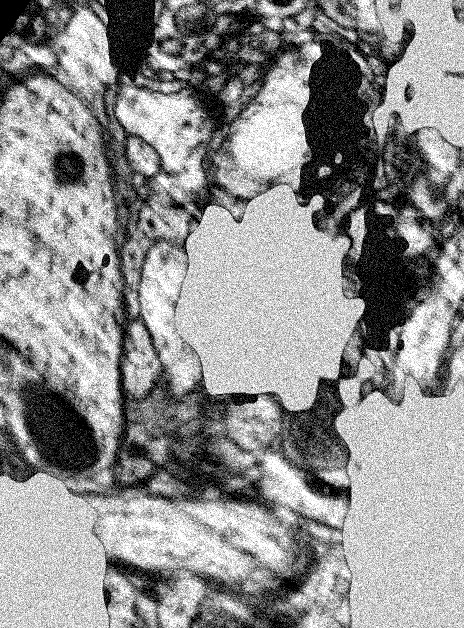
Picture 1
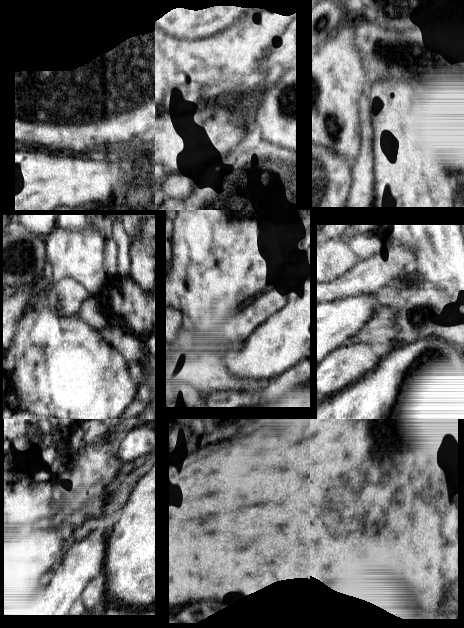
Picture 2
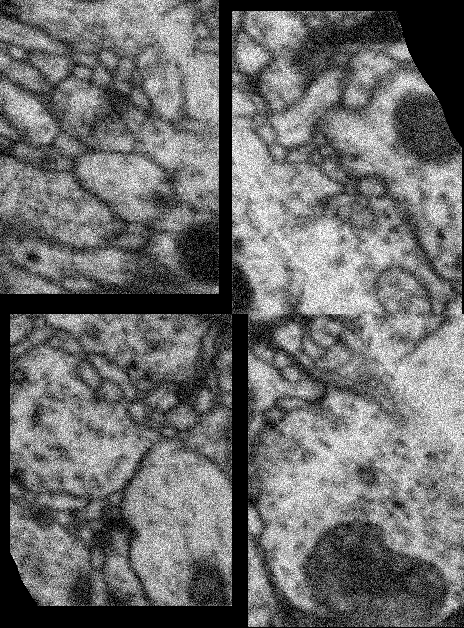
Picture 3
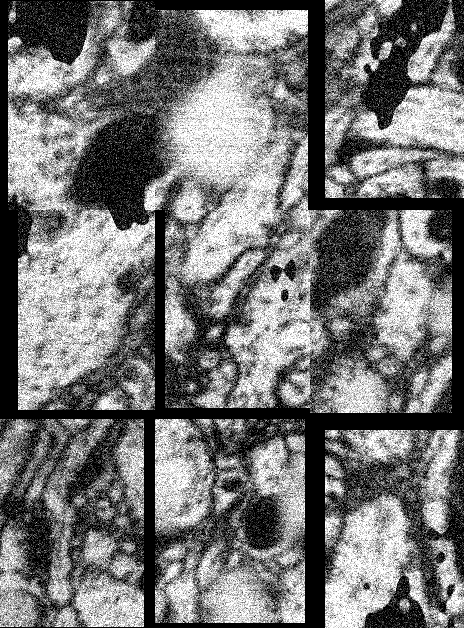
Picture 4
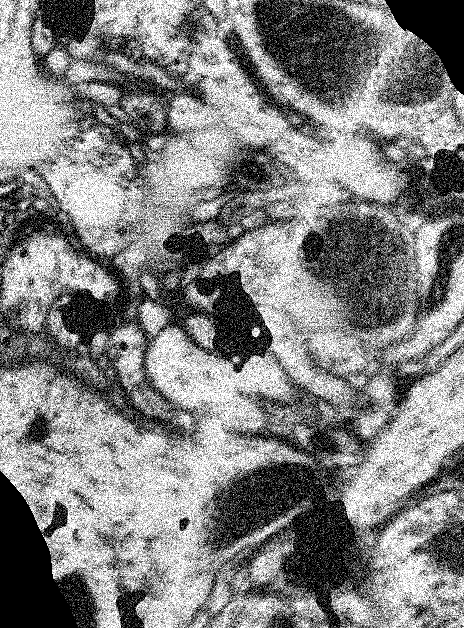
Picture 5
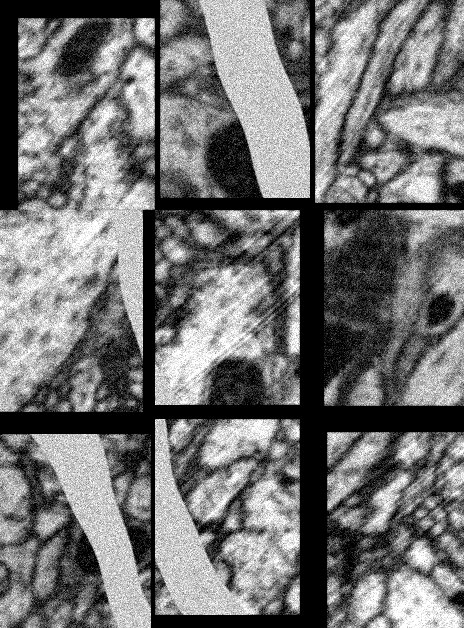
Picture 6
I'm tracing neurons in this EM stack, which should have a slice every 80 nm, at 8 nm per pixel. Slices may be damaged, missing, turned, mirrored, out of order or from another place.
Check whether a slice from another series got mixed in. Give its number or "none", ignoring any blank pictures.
3

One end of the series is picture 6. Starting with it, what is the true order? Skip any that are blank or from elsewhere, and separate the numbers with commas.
6, 4, 2, 5, 1

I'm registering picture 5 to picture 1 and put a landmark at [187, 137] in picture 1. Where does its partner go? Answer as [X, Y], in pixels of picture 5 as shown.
[58, 255]

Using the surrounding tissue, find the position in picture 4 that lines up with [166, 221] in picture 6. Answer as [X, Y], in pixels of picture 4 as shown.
[291, 434]

